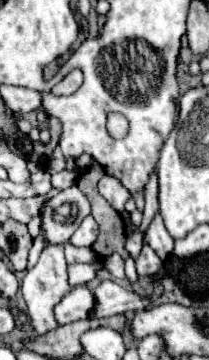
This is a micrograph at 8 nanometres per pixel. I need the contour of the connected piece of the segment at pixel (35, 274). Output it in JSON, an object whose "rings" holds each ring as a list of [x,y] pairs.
{"rings":[[[46,244],[40,252],[40,260],[32,270],[26,272],[22,280],[22,294],[28,306],[28,316],[32,320],[34,332],[42,336],[58,326],[54,317],[54,306],[62,300],[62,296],[70,290],[68,274],[66,274],[66,260],[64,260],[64,244]]]}

